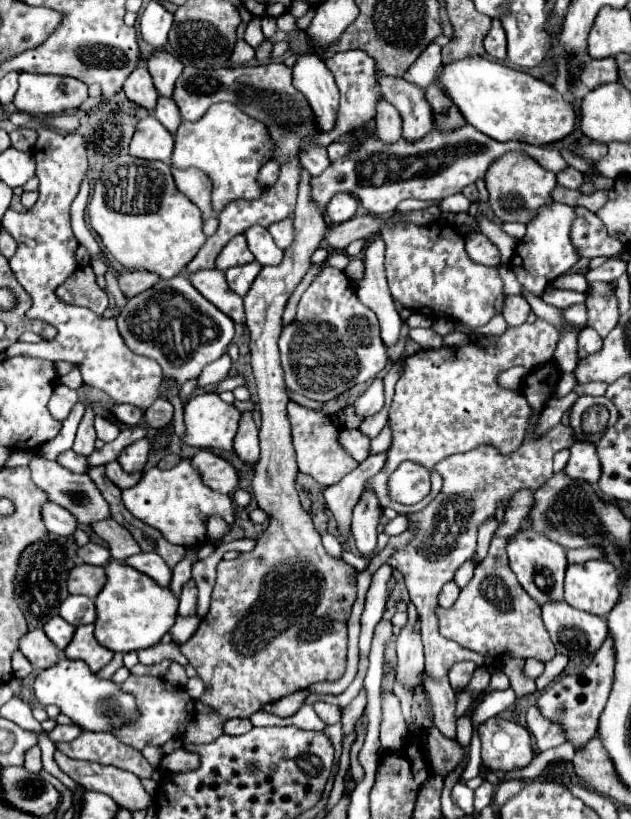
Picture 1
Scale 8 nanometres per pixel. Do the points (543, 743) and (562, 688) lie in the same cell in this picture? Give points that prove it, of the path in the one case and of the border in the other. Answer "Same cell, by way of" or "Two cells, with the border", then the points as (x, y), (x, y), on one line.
Two cells, with the border (536, 704), (536, 706), (539, 707), (539, 709), (541, 710), (541, 713), (547, 719), (550, 719), (552, 722), (560, 723), (565, 728), (566, 741)

